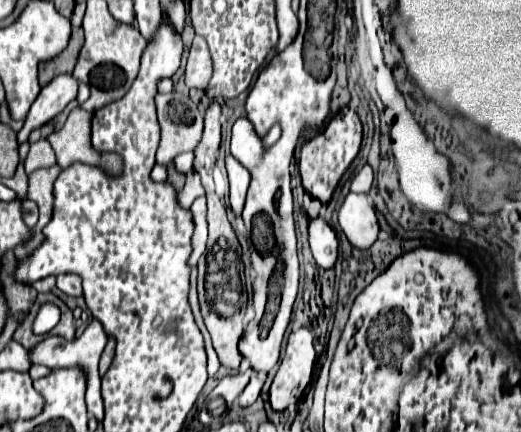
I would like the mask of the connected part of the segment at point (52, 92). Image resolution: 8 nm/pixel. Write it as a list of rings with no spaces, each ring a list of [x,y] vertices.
[[[69,74],[59,76],[59,78],[51,80],[51,84],[43,86],[27,114],[23,128],[17,134],[19,144],[25,142],[33,130],[37,130],[39,126],[53,120],[71,100],[75,100],[75,96],[77,96],[77,82]]]

